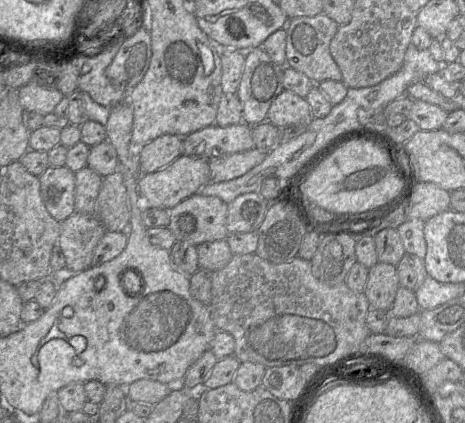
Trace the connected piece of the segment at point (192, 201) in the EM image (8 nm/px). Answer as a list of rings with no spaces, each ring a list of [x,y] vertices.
[[[196,193],[170,209],[168,228],[177,241],[194,244],[227,238],[228,204],[215,196]]]

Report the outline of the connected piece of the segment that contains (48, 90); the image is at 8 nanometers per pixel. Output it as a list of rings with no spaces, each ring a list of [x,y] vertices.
[[[29,82],[18,89],[18,98],[24,110],[36,111],[42,115],[54,111],[64,95],[55,87]]]

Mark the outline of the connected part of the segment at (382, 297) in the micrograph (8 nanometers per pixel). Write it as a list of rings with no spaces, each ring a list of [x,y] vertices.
[[[377,262],[369,269],[364,293],[371,308],[389,311],[399,287],[400,283],[396,266]]]

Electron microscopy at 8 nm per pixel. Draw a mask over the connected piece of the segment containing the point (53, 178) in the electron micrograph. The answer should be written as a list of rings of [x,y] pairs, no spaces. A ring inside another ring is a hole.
[[[49,166],[39,180],[41,197],[54,219],[62,222],[75,213],[75,172],[67,166]]]

